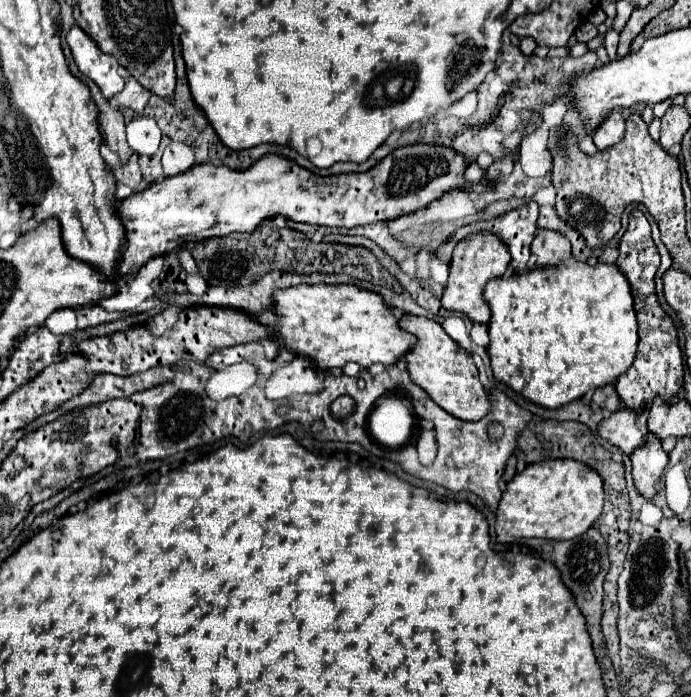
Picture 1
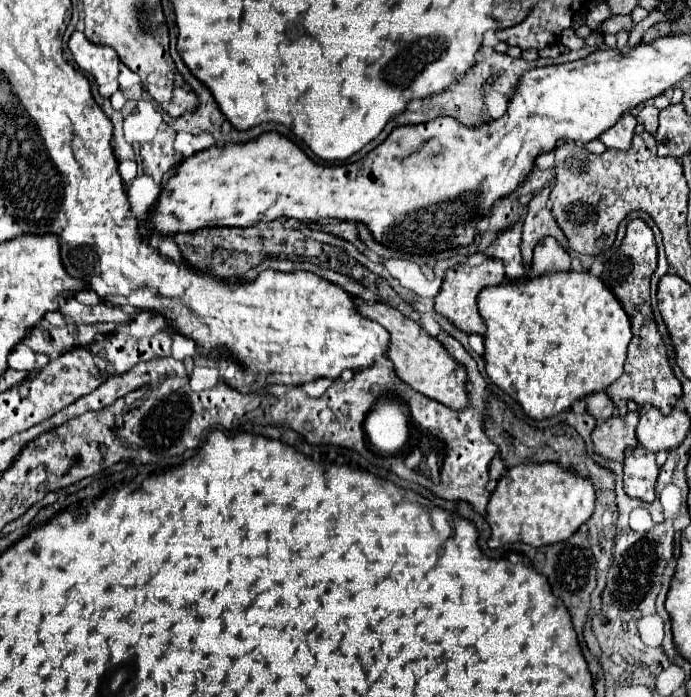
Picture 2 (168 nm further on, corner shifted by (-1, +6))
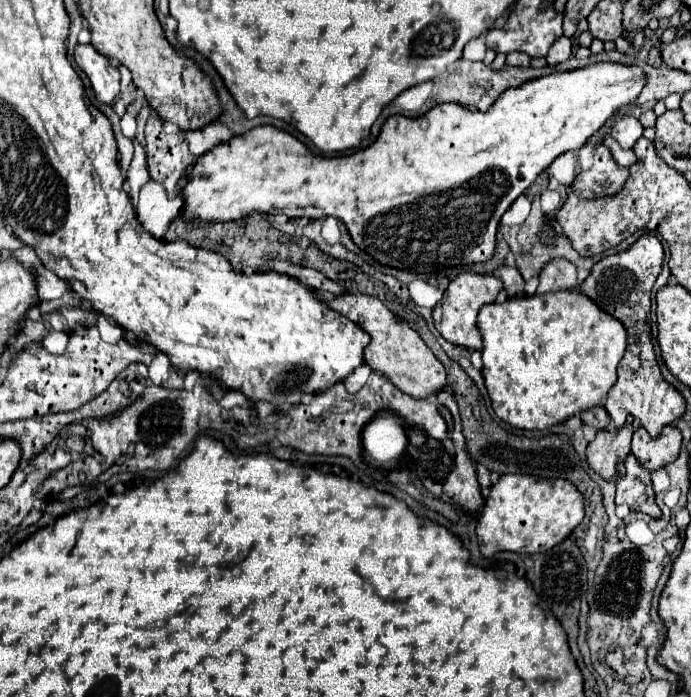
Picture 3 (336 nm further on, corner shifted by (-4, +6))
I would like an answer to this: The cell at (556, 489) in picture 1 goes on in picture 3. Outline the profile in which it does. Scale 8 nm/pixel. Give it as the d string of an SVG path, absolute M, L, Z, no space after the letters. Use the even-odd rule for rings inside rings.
M500 476L484 502L476 536L484 558L496 552L538 554L560 544L584 518L584 498L568 480L544 480L536 476Z

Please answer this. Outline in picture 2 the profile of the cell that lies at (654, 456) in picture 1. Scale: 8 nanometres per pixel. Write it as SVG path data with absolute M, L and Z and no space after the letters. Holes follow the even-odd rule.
M643 446L625 450L625 492L631 498L641 498L645 502L653 502L655 498L655 482L659 476L659 466L655 460L655 452L645 450Z

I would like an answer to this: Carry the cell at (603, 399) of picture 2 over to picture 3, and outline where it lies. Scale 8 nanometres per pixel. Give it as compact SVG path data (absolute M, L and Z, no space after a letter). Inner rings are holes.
M596 406L596 408L592 408L592 410L582 412L580 418L582 418L582 422L584 422L586 426L592 426L592 428L596 428L596 430L604 430L604 428L608 426L608 422L610 422L610 418L608 418L608 414L606 414L606 410L604 410L602 406Z

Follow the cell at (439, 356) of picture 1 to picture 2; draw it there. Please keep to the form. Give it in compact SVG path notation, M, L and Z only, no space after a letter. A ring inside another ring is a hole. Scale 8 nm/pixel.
M361 304L359 312L363 316L367 316L369 320L379 322L383 328L393 330L391 334L391 346L387 356L393 360L397 376L407 382L413 390L425 394L431 400L437 400L453 410L463 410L465 406L469 406L469 394L467 394L467 370L463 364L459 364L449 352L447 348L435 338L431 340L431 346L427 346L427 332L413 332L413 320L403 316L399 310L391 308L389 304L375 304L375 306L367 306Z

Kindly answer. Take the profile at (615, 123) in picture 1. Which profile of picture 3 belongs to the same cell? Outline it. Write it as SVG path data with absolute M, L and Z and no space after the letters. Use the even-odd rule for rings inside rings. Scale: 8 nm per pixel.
M622 116L620 120L614 122L610 136L616 138L618 144L624 150L628 150L628 148L632 148L636 144L636 140L642 136L642 132L644 132L644 126L640 124L638 118L634 118L634 116Z

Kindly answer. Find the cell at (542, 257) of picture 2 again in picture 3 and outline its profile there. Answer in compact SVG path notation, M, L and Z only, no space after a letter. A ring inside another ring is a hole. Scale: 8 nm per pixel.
M556 258L540 272L540 284L536 294L548 294L548 292L560 292L560 290L572 290L576 288L576 266L568 260Z

